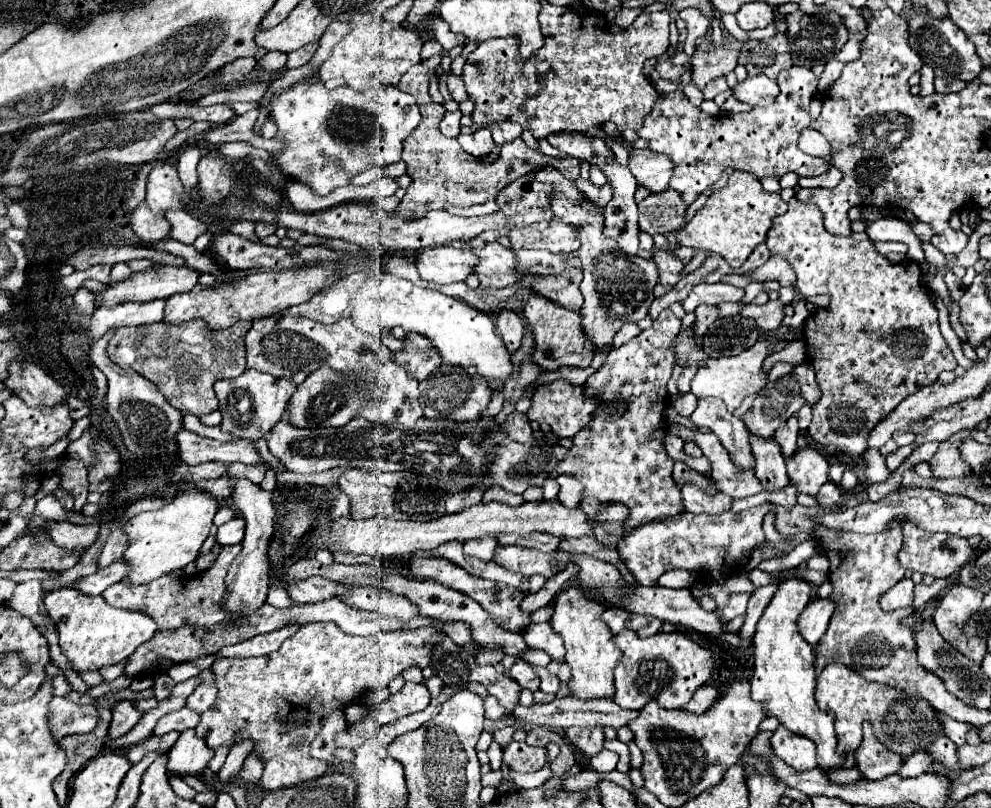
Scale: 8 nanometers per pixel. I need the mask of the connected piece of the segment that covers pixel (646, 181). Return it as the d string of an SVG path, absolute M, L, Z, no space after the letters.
M646 147L634 149L630 151L628 169L636 177L638 185L650 193L662 193L668 189L668 181L672 177L672 161L666 155L654 153Z

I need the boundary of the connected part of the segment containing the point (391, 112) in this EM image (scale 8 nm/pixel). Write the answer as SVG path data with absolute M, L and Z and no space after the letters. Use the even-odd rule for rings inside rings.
M310 79L278 93L268 109L278 125L278 141L286 143L286 149L274 161L288 177L306 183L318 195L350 185L352 177L370 167L400 161L402 143L420 123L420 111L416 99L396 86L380 85L356 93L344 85L328 91L318 79Z

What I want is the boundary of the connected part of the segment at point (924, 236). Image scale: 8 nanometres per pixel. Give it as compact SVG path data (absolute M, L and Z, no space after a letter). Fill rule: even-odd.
M918 221L916 224L910 223L910 227L921 241L930 242L930 239L932 237L930 225Z

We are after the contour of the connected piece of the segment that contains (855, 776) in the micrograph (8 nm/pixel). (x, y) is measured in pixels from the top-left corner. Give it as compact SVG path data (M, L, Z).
M856 768L830 769L826 773L832 783L840 783L840 785L850 785L860 779L860 773L856 771Z

